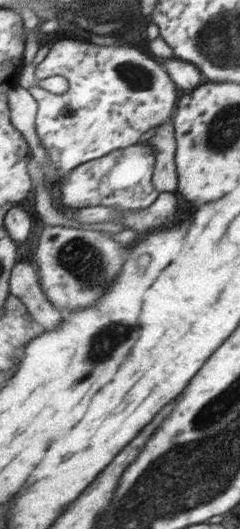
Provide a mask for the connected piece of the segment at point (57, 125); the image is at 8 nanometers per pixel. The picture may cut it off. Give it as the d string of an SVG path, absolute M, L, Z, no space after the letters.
M73 38L56 42L44 59L50 59L52 69L69 83L63 94L52 94L37 85L29 89L38 102L36 129L39 138L47 149L51 162L58 166L61 179L83 163L103 158L117 149L138 144L138 139L144 133L172 120L175 110L178 109L180 87L163 64L157 59L151 59L140 49L128 47L126 44L97 45Z

